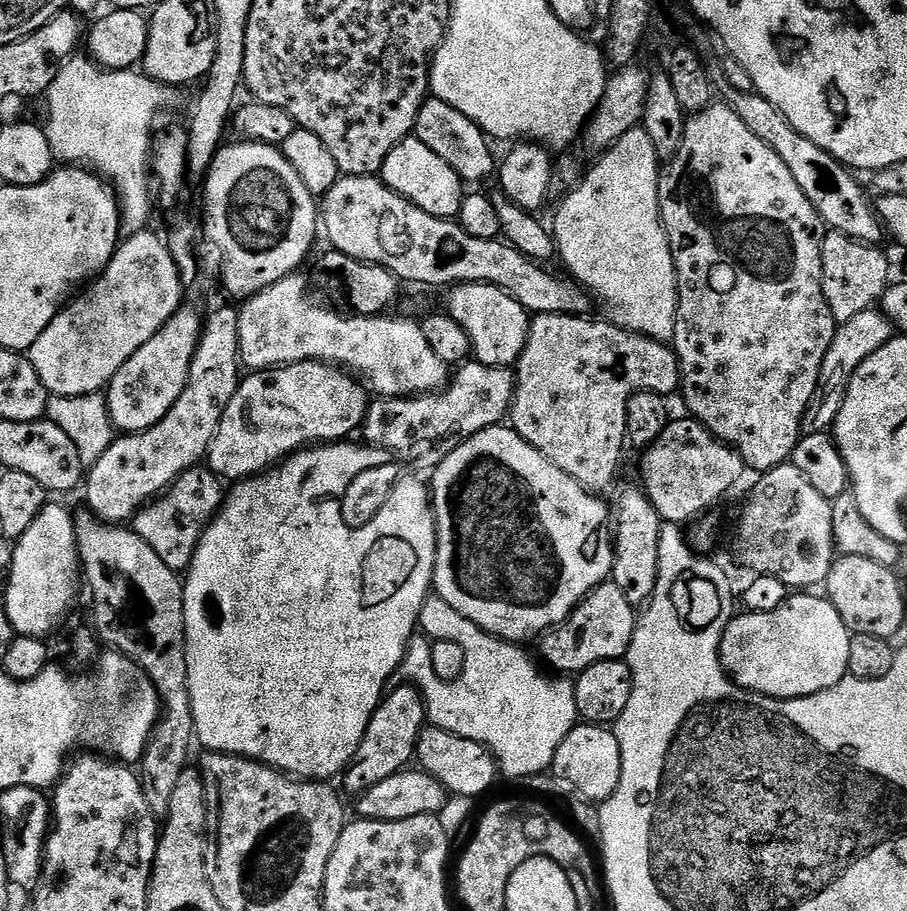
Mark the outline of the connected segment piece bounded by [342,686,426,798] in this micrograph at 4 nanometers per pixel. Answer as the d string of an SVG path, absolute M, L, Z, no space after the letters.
M412 686L392 688L374 710L374 714L370 718L370 726L366 730L354 758L342 773L345 788L343 791L345 793L348 791L352 798L359 798L372 786L378 786L378 782L390 778L396 772L405 771L413 763L416 743L425 726L426 704L422 701L416 688Z

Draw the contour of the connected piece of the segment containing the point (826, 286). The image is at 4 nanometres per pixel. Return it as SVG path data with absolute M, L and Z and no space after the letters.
M829 231L821 239L822 290L830 306L830 314L836 320L837 325L850 322L850 318L879 305L890 283L888 260L879 252L880 250L879 247L871 244L851 240L849 236L841 232Z

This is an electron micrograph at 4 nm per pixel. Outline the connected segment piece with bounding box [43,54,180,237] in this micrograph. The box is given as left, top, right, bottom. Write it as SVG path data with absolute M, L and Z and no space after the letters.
M76 54L65 60L60 66L60 73L48 87L48 124L43 125L43 130L48 136L53 157L68 166L87 166L107 181L120 205L120 231L125 237L149 227L152 204L154 208L154 192L150 187L150 149L154 135L152 123L163 108L172 108L179 102L180 96L176 92L179 91L175 87L162 86L157 80L136 70L107 71L84 54Z

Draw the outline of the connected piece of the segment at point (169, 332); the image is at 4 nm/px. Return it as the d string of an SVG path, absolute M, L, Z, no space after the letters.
M181 306L179 310L146 342L146 346L136 348L130 358L114 374L114 378L106 389L106 399L108 402L108 413L112 419L113 429L124 434L150 430L178 402L178 394L188 381L190 374L190 362L194 358L194 350L200 341L200 330L202 327L201 313L196 313L188 306Z

